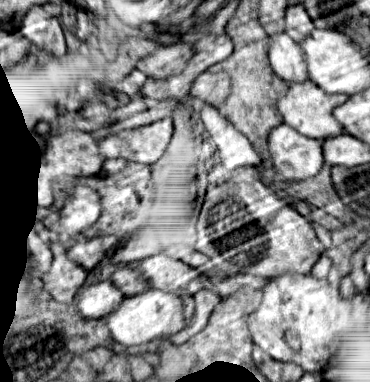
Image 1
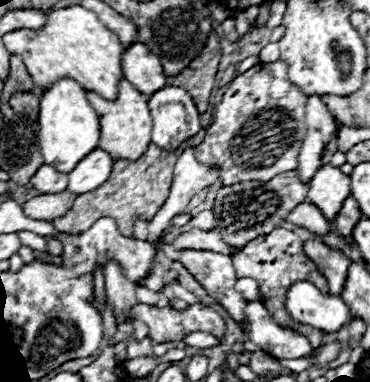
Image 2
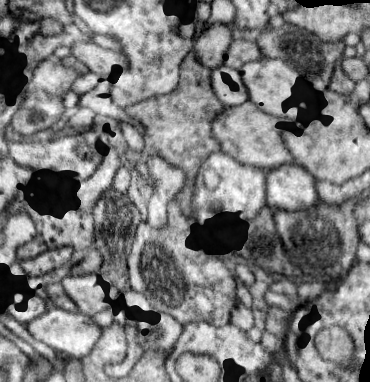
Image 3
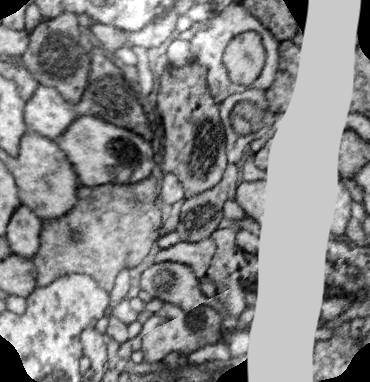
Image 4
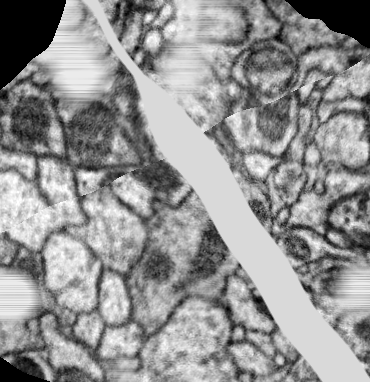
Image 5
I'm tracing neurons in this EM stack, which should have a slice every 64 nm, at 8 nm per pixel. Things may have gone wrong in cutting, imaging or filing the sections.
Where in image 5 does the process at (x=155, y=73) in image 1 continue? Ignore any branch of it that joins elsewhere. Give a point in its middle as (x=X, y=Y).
(x=249, y=357)

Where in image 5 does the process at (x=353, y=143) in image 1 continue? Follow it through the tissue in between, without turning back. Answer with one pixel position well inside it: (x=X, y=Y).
(x=56, y=181)

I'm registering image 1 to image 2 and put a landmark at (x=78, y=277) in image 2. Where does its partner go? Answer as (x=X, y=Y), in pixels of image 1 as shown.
(x=182, y=17)

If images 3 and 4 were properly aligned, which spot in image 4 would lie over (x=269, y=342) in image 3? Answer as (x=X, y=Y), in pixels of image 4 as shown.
(x=172, y=22)

